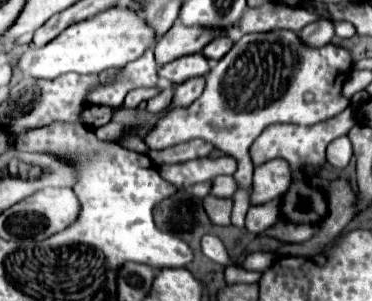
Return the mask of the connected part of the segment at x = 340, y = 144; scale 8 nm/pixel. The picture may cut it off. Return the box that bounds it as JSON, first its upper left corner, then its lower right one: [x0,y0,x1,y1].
[327,136,353,169]

